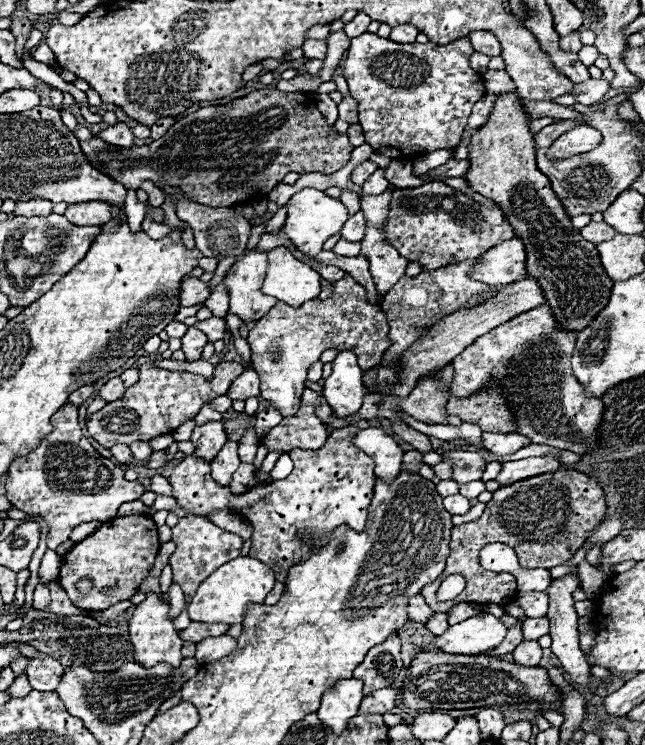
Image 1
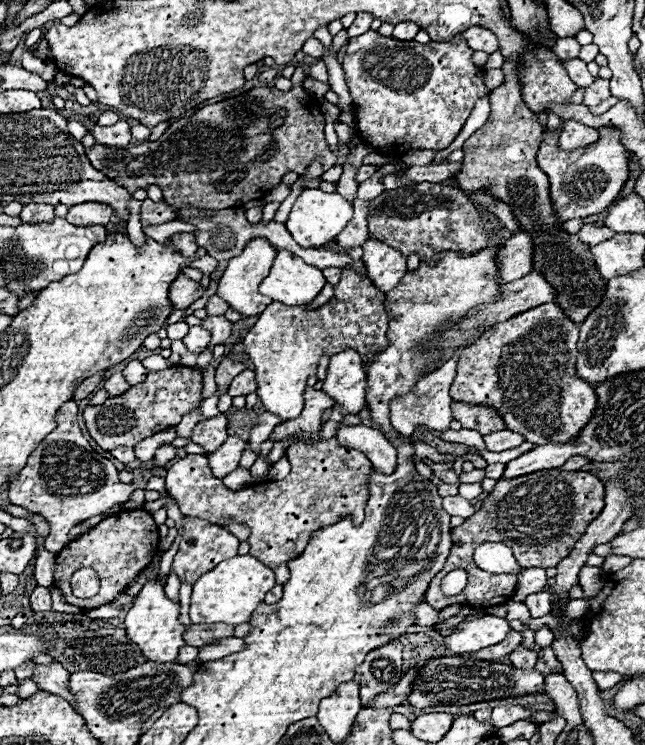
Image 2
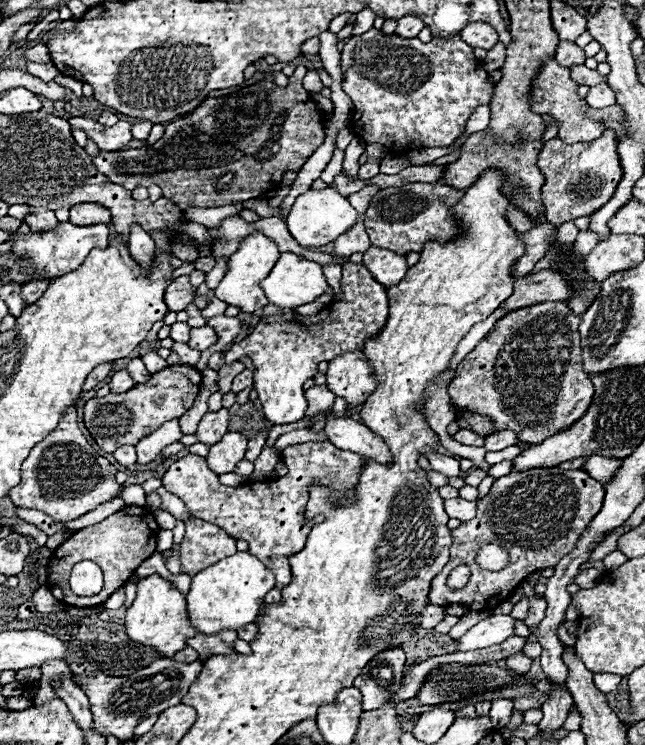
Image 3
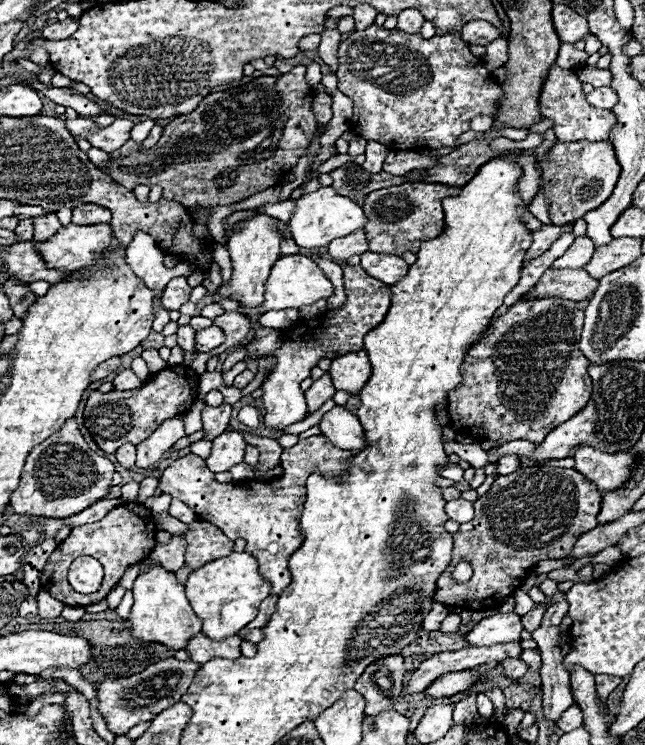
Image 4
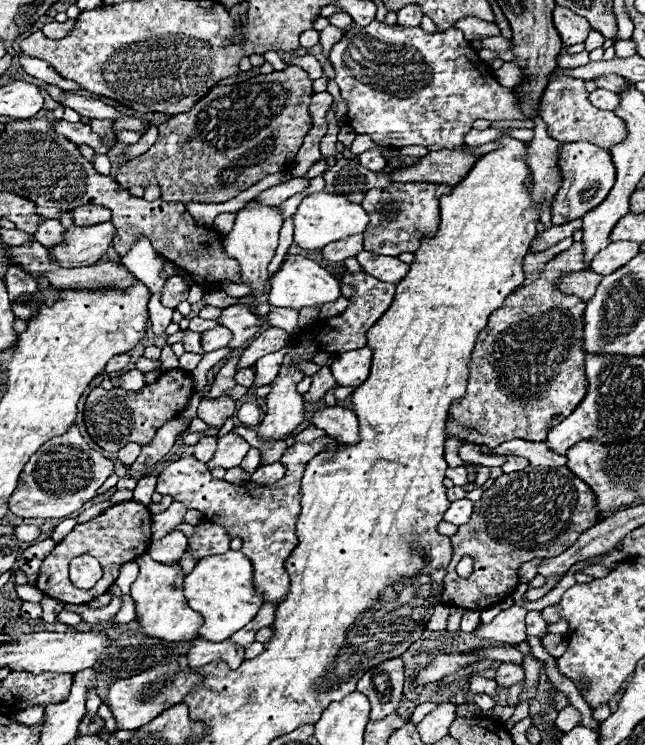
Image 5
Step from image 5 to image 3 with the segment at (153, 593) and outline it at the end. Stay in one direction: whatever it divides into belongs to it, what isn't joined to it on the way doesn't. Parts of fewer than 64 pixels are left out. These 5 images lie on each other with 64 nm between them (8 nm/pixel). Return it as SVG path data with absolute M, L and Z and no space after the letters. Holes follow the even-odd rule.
M158 574L146 576L138 582L138 594L126 612L126 634L144 646L154 648L160 658L174 658L176 652L186 648L186 640L198 630L192 626L186 610L184 596L170 588L170 582Z

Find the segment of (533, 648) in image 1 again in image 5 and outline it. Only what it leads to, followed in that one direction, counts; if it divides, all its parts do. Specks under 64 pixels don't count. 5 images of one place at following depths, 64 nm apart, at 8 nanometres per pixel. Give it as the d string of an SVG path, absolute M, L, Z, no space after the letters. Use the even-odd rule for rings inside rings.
M514 662L500 664L498 676L496 676L498 686L512 686L512 684L516 684L520 680L524 680L524 668L520 664L514 664Z

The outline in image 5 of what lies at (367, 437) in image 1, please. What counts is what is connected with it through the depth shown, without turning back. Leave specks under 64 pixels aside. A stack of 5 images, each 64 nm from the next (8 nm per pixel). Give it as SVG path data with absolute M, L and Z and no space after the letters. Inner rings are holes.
M330 406L330 408L314 408L312 424L320 430L324 430L328 436L332 436L340 444L356 444L360 440L358 432L358 418L352 410L346 410L342 406Z

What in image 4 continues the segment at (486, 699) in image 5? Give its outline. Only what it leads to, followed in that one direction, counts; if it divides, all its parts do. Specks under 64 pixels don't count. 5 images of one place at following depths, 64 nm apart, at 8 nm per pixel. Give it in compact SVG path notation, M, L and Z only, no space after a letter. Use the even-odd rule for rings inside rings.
M478 694L476 702L478 702L478 712L480 712L480 716L482 716L482 718L490 718L492 712L494 712L494 706L492 706L492 702L488 700L488 696Z

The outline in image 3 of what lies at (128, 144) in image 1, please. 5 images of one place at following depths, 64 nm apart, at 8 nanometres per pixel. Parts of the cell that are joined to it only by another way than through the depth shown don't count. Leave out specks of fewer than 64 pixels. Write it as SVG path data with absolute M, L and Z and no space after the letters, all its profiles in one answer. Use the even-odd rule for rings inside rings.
M82 116L80 118L70 118L68 122L70 122L70 126L84 130L86 136L90 140L94 140L100 150L122 150L132 140L130 124L124 122L124 120L116 122L114 126L102 126L96 120L82 118Z

